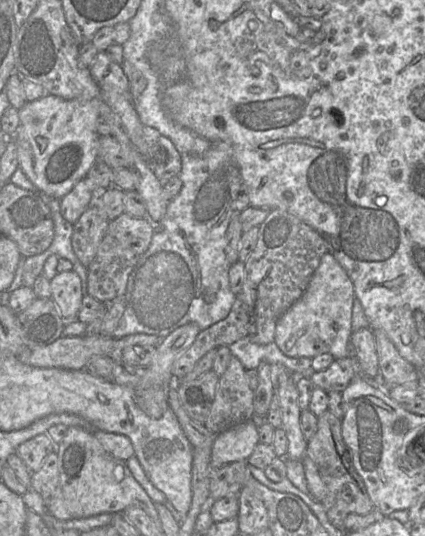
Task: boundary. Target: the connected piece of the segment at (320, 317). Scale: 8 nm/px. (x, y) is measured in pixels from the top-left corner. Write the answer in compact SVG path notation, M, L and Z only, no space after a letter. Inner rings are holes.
M326 252L302 296L278 319L274 343L289 357L314 358L329 353L335 359L351 356L349 340L352 332L354 285L336 259Z

